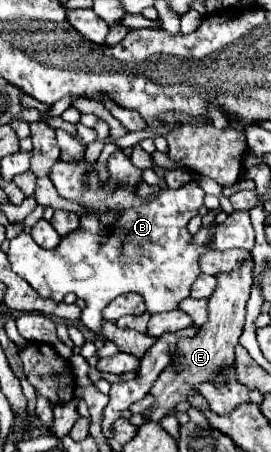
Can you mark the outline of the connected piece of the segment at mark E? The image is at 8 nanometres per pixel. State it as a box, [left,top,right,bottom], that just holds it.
[143,259,253,421]

